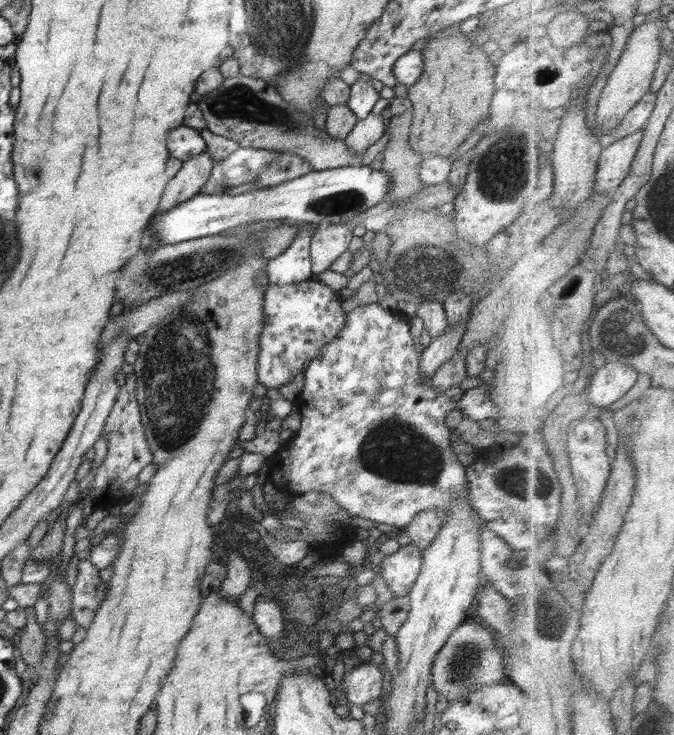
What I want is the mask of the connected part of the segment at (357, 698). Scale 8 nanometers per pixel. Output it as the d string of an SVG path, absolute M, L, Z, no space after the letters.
M362 662L356 668L346 671L341 678L345 698L350 705L362 707L381 699L384 680L382 666Z

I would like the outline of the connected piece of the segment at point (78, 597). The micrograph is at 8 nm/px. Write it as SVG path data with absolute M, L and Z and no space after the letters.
M81 560L75 585L71 588L71 617L78 626L86 629L107 595L107 584L100 579L98 572L99 568L89 560Z

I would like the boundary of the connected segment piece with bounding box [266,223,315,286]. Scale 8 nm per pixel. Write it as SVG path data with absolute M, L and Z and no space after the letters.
M297 224L300 231L290 247L282 251L277 258L268 259L266 266L267 281L269 284L284 286L287 284L300 284L311 280L310 248L314 231L313 224Z

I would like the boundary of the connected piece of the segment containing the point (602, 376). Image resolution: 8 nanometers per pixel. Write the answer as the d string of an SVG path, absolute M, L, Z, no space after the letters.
M607 361L600 370L594 370L588 389L595 411L608 408L624 398L638 384L640 373L631 364L612 361Z

